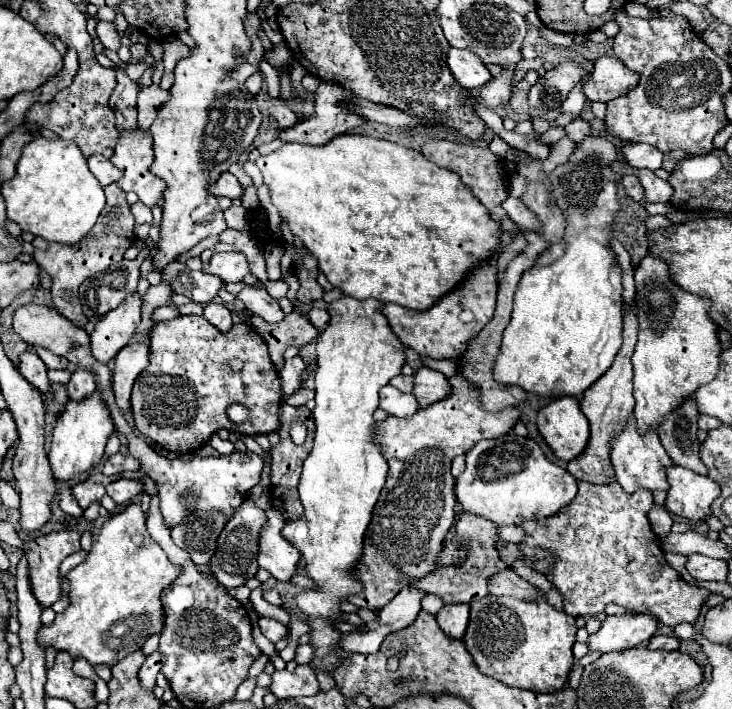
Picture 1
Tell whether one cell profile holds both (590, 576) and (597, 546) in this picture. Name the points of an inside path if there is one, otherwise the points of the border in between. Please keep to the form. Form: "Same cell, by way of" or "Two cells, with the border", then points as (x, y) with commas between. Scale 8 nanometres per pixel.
Same cell, by way of (596, 563)

